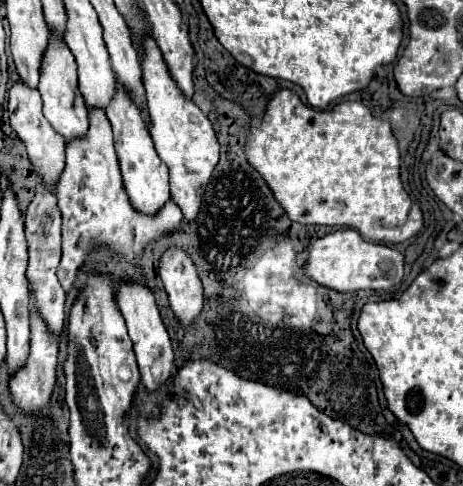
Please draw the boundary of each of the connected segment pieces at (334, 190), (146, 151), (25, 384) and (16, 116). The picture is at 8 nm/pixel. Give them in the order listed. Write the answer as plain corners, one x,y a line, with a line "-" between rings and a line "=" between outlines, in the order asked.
281,89
277,91
267,107
265,107
265,115
261,119
261,123
257,127
249,127
247,131
247,141
245,141
245,155
247,155
247,163
263,177
263,181
267,183
267,187
271,189
275,201
285,209
285,213
289,215
291,221
301,223
301,225
331,225
331,227
349,227
355,229
363,239
367,241
379,241
379,243
401,243
413,235
417,235
423,229
423,215
417,203
413,203
409,199
409,195
405,193
401,179
399,179
399,149
397,149
397,139
393,137
391,125
387,121
377,121
371,117
369,109
363,103
355,103
355,101
341,101
337,105
333,105
331,109
313,109
307,107
299,101
299,97
291,91
291,89
=
121,83
115,85
115,95
111,99
111,103
107,105
107,119
113,125
113,133
115,133
115,149
119,155
119,163
121,163
121,173
123,173
123,183
127,189
127,195
133,203
133,207
141,213
157,213
161,209
161,205
169,199
169,173
165,163
161,163
153,141
149,137
147,131
147,123
145,117
141,115
141,109
135,105
133,97
129,91
125,91
125,87
=
31,305
29,307
29,329
31,329
31,339
29,339
29,357
25,361
25,365
13,373
9,387
13,393
13,401
15,405
23,411
23,413
31,413
31,411
41,411
43,407
49,405
51,401
51,393
53,393
53,385
55,385
55,369
57,369
57,343
53,339
53,333
49,331
45,319
41,319
41,315
37,313
37,309
=
23,81
13,83
13,87
9,89
7,113
9,113
9,123
11,123
13,131
17,133
17,137
27,147
27,153
29,153
29,159
31,159
35,171
39,173
39,177
43,181
47,181
47,183
51,183
55,187
57,179
59,179
59,175
61,175
61,171
65,167
65,139
43,117
39,91
33,89
33,87
27,87

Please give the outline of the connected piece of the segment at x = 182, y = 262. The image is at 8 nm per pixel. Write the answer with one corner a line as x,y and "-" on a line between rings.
169,247
159,259
159,277
173,313
183,325
195,321
203,307
203,285
191,257
181,247

